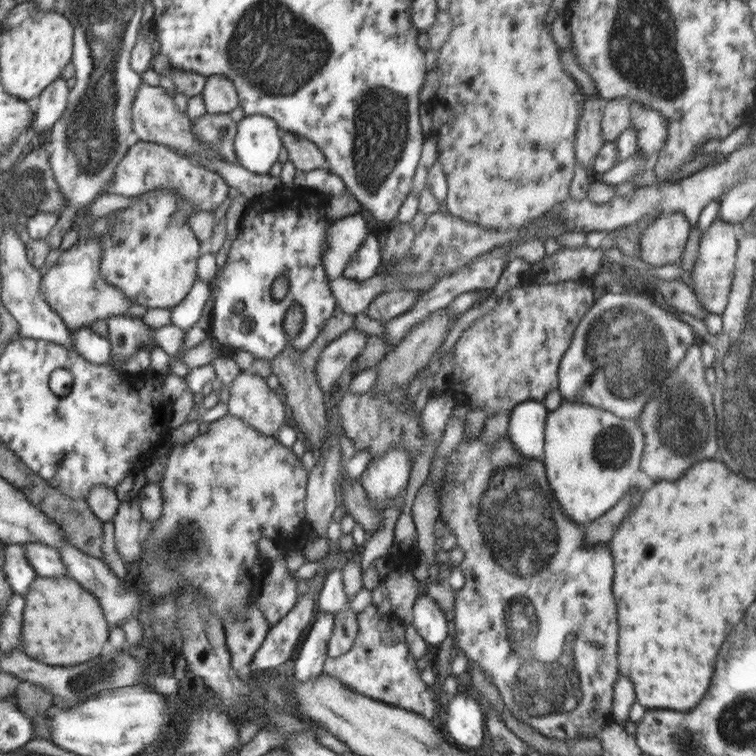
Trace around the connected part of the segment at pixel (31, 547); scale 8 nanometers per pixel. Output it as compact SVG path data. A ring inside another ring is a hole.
M37 542L22 544L22 548L39 577L63 577L69 574L63 556L57 549Z

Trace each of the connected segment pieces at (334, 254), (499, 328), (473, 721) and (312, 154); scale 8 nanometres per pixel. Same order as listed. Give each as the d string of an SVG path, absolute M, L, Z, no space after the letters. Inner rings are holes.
M361 213L329 222L324 238L325 249L321 251L321 264L329 279L342 276L345 264L351 261L349 257L361 247L368 233Z
M559 280L533 284L519 282L505 291L497 304L477 320L463 329L453 344L452 371L447 378L451 384L449 390L453 394L462 394L467 398L469 406L480 407L486 414L496 414L500 410L509 410L526 401L543 401L543 397L551 390L557 389L557 368L565 349L569 346L573 331L580 318L588 312L587 306L592 306L596 293L576 280Z
M461 693L450 696L447 701L445 725L442 730L447 732L447 738L453 740L455 744L461 744L467 748L481 746L481 742L483 742L483 716L481 716L481 710L475 704L475 700L469 696L461 695Z
M284 132L283 141L286 149L291 148L291 152L285 152L285 154L297 171L307 172L308 170L327 167L322 152L305 137Z

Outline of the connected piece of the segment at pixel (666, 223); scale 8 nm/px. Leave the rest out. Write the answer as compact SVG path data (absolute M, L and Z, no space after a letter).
M679 212L659 215L637 235L639 258L654 267L673 264L683 252L691 226Z

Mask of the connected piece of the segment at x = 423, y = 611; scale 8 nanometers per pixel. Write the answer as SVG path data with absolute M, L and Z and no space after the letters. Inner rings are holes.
M424 594L417 596L413 603L410 624L426 644L440 644L447 636L447 624L443 612L435 606L431 597Z

